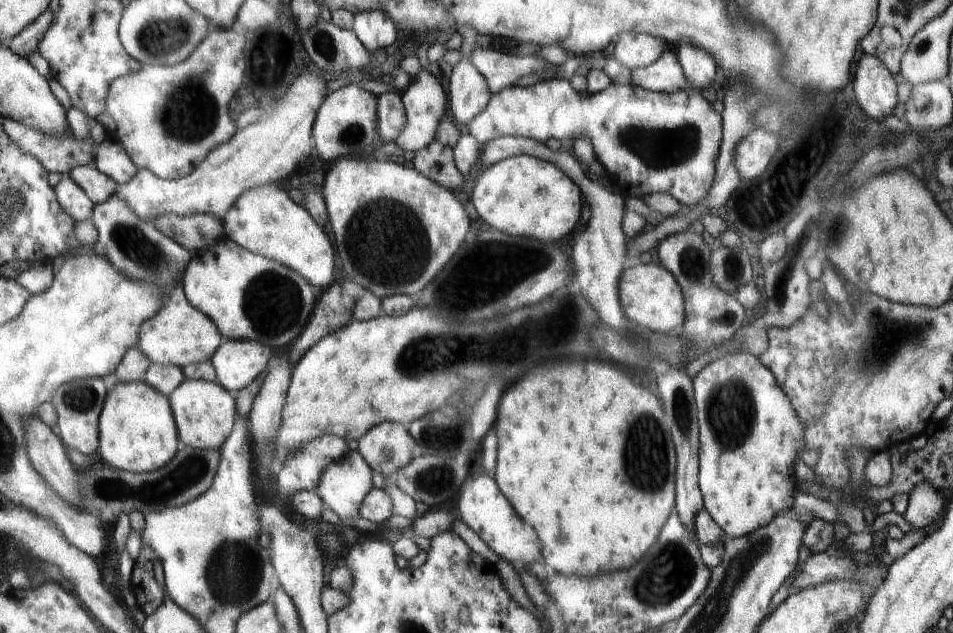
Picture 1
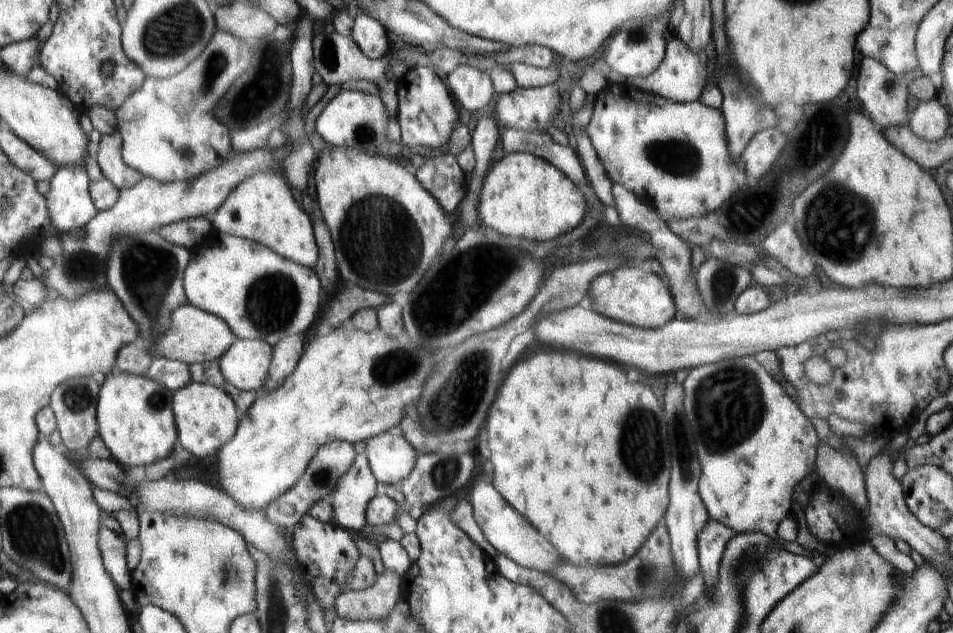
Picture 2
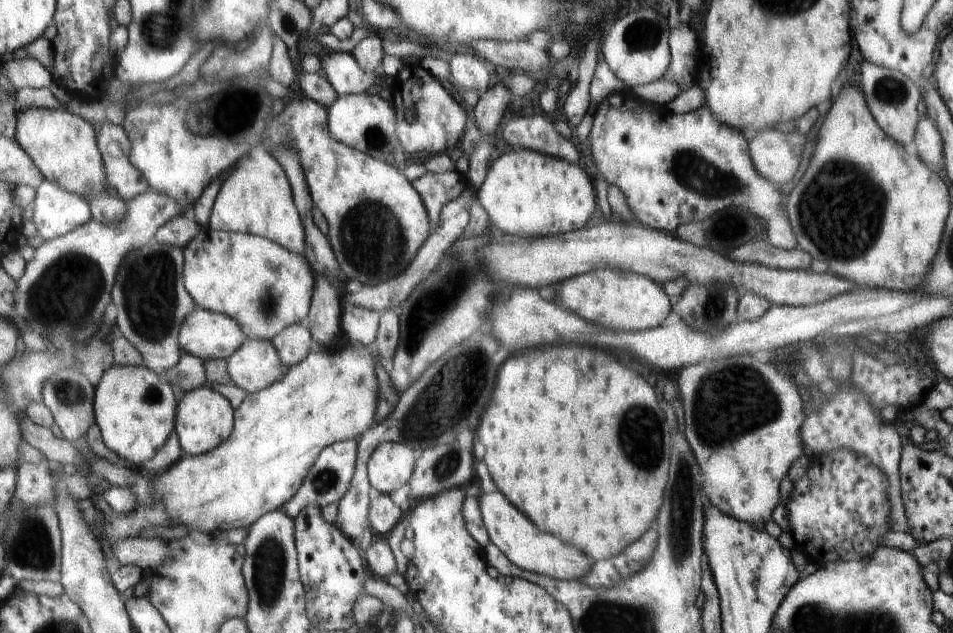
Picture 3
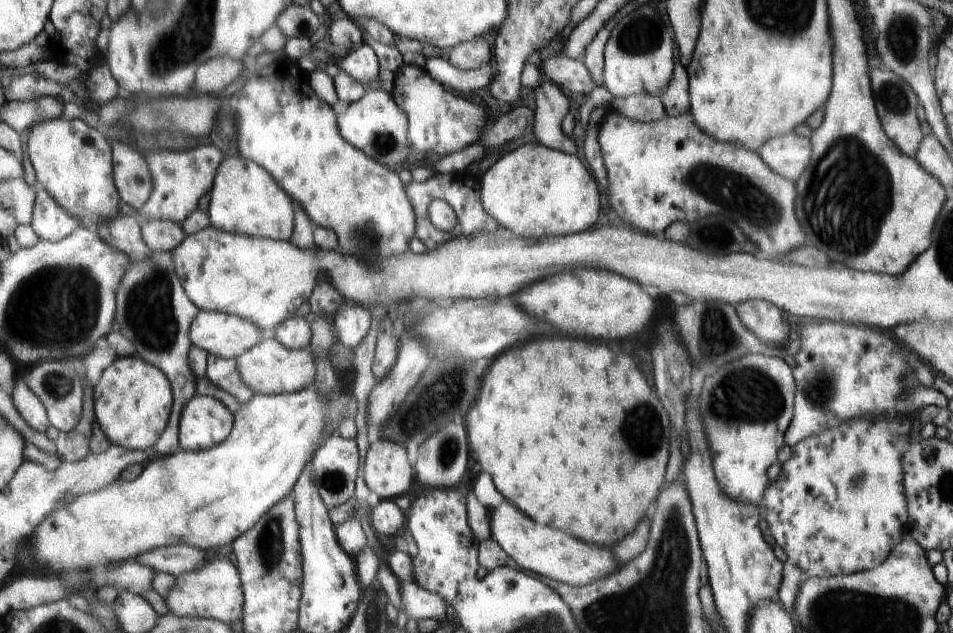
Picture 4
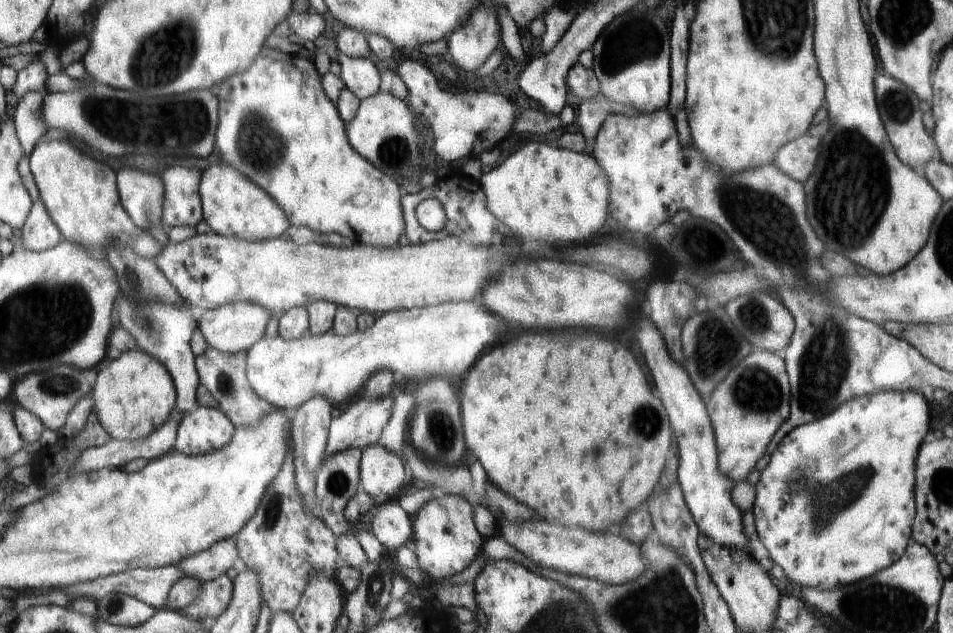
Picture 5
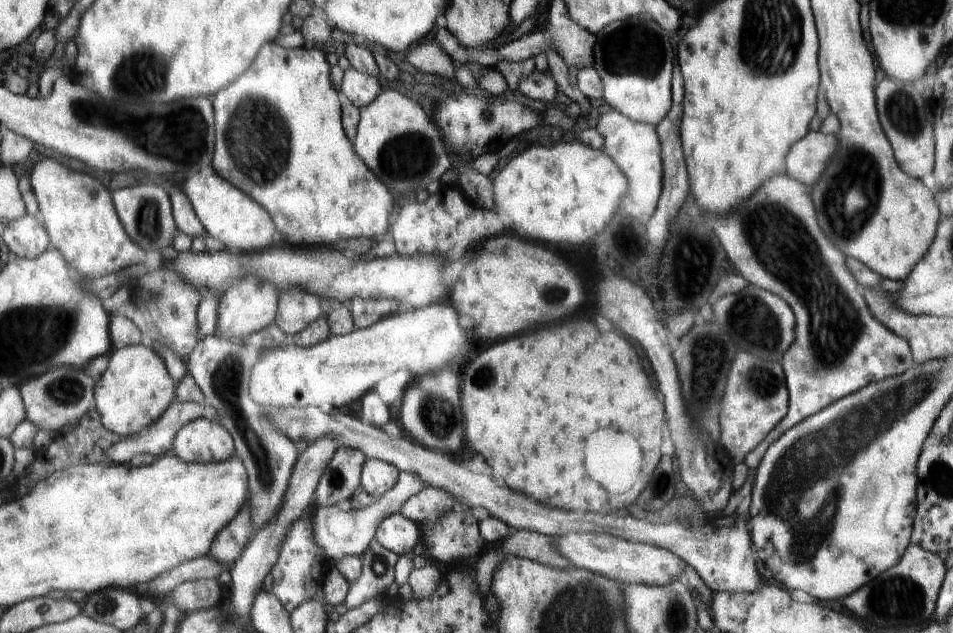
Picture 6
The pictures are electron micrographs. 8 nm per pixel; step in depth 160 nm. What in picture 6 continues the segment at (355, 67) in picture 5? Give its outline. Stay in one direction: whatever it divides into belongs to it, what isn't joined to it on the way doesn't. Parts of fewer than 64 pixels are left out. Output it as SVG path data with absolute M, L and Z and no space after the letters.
M352 66L344 71L342 92L356 108L361 109L373 103L383 89L376 82L376 78L372 78L368 73L358 72Z

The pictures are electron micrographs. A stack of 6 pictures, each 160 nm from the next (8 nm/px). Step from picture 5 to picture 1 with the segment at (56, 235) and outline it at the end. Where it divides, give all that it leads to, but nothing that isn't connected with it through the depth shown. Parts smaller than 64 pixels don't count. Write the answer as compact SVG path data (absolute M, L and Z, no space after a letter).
M66 175L57 190L62 206L76 221L93 221L97 205L72 176Z

